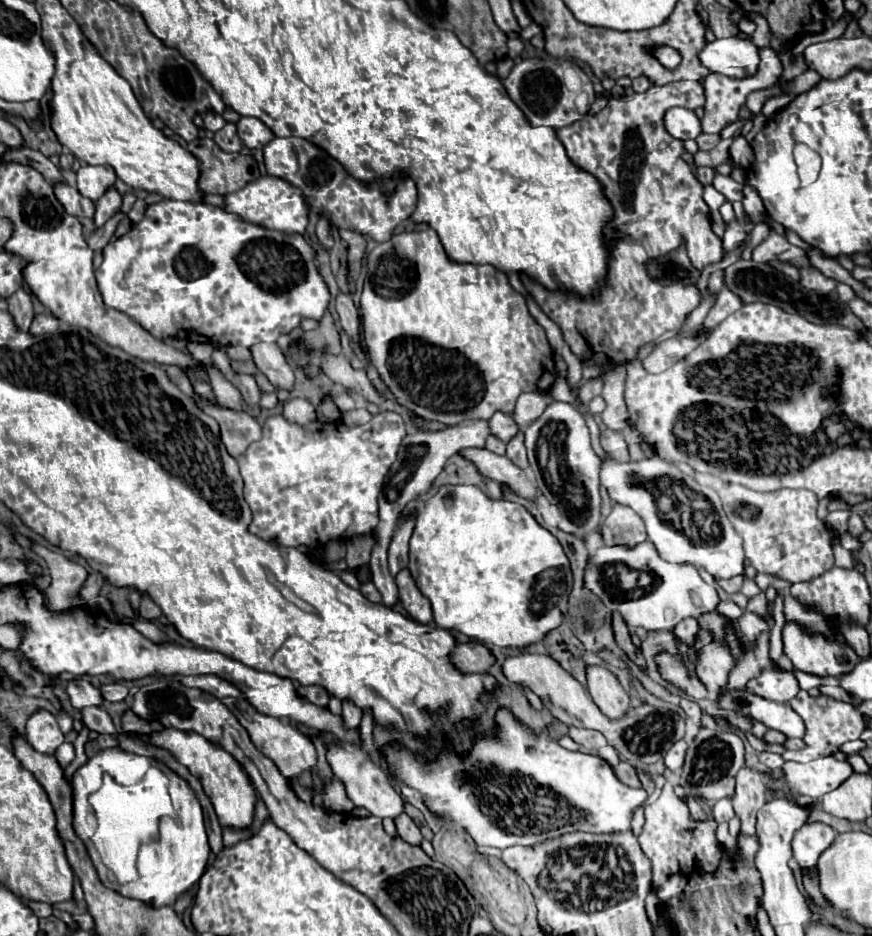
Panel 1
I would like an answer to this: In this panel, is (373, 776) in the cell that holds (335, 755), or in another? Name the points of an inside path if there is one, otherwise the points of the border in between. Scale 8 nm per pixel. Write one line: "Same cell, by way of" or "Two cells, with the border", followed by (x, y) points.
Same cell, by way of (363, 778)

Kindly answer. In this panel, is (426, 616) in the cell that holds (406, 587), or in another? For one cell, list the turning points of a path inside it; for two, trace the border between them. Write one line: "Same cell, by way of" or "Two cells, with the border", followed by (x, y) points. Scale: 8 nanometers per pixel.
Same cell, by way of (426, 610)

